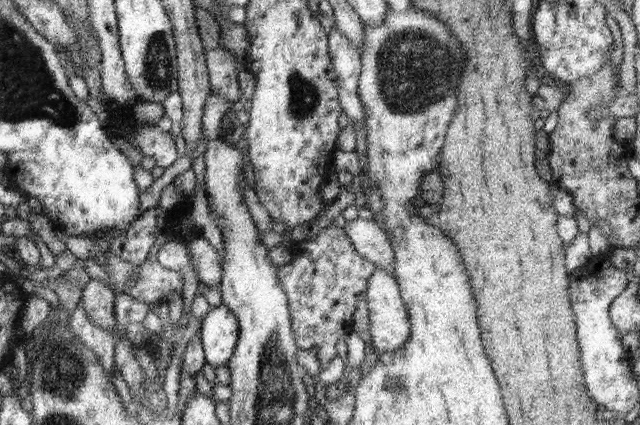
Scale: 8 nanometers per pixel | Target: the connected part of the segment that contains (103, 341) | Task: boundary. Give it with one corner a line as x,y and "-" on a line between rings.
82,302
76,305
70,318
71,327
79,341
97,354
98,360
102,363
107,375
112,379
116,343
113,334
108,329
92,322
86,309
82,306

